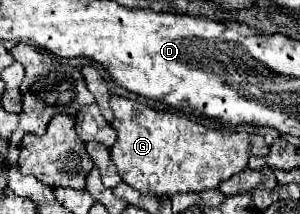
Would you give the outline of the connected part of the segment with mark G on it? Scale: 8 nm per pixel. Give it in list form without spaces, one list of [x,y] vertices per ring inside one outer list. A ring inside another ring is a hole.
[[[112,97],[110,107],[114,111],[112,127],[118,133],[110,157],[122,181],[144,195],[174,197],[176,193],[218,189],[222,181],[244,171],[252,155],[264,157],[270,151],[264,137],[256,133],[210,129],[180,113],[154,111],[144,103],[124,97]]]

